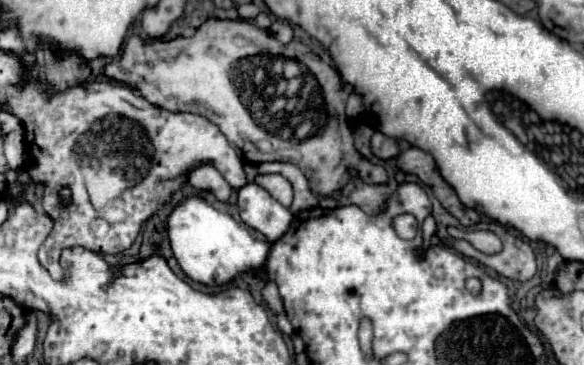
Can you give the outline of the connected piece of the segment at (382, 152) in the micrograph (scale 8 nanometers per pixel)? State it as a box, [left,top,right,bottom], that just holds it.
[372,131,400,159]

